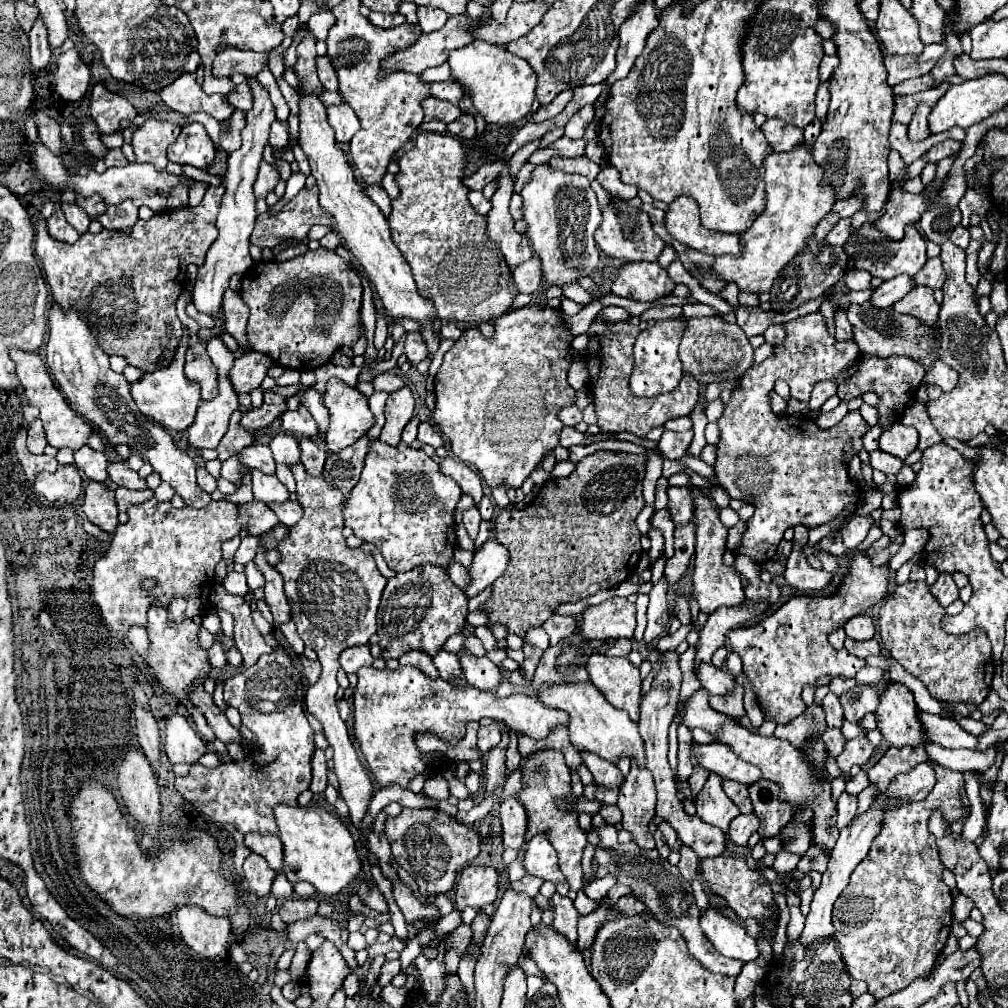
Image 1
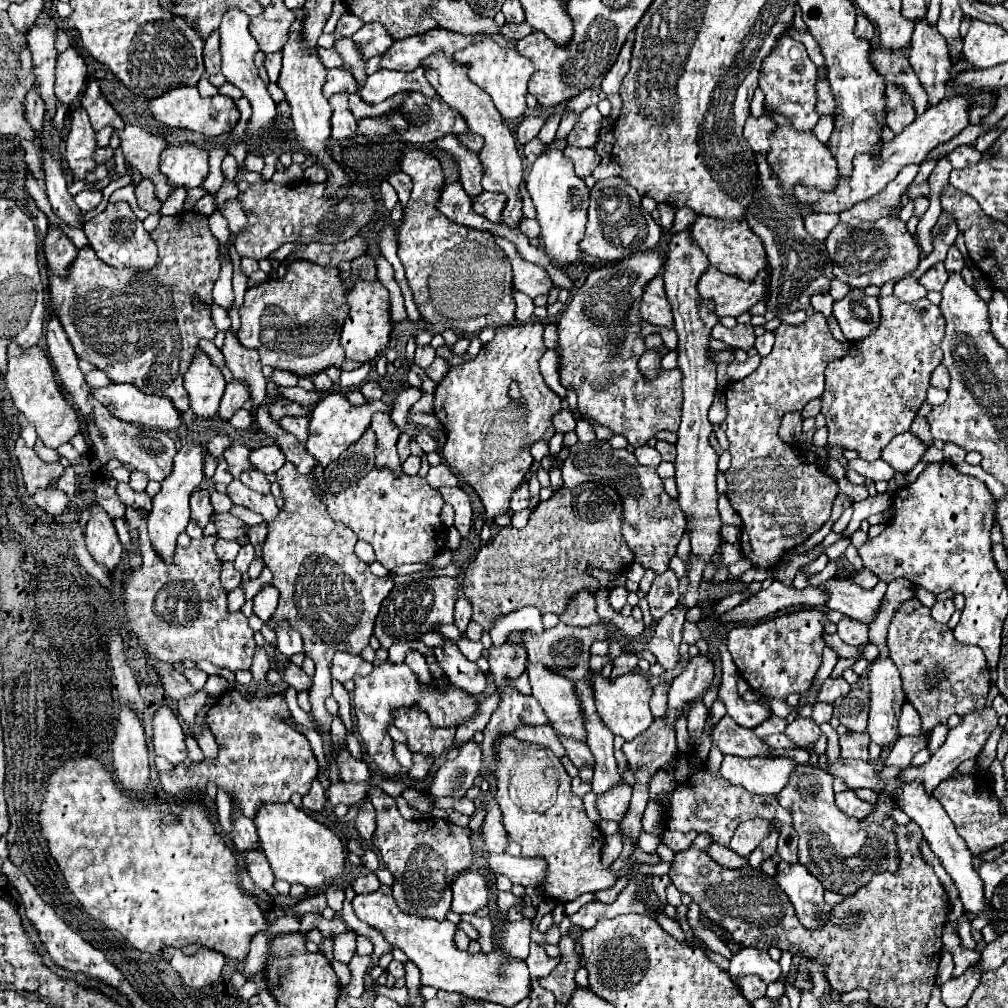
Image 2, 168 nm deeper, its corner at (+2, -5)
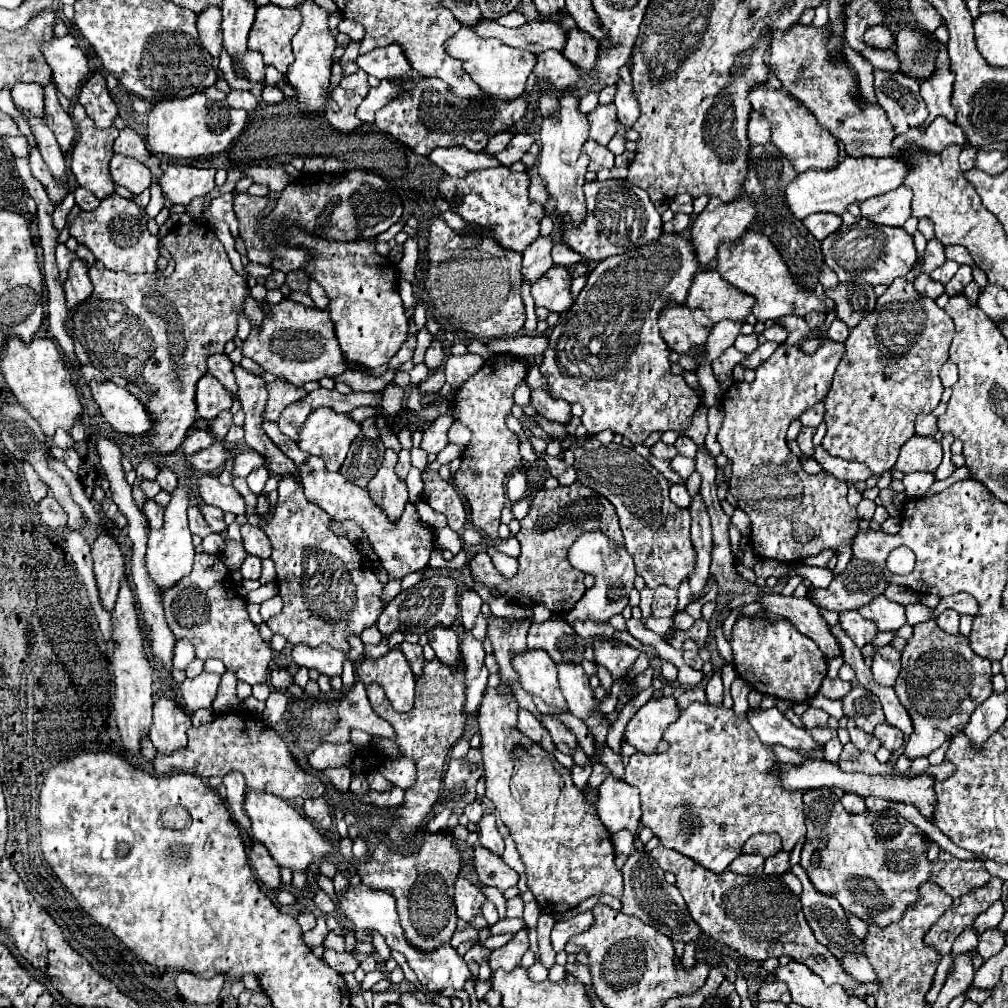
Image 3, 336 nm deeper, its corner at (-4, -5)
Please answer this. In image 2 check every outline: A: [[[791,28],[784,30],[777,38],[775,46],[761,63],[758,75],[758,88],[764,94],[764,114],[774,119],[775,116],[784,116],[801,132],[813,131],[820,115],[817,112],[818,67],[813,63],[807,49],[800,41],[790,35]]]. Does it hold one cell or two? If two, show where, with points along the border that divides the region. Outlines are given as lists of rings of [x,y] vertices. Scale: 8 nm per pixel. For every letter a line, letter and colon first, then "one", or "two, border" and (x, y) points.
A: one

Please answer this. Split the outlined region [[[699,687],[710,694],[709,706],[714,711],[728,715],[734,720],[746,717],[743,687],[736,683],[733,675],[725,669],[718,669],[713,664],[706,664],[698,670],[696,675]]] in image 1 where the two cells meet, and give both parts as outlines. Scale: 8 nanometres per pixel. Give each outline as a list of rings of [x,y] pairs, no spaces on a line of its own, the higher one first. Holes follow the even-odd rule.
[[[706,664],[696,675],[699,687],[706,689],[710,695],[727,695],[735,690],[736,681],[725,669],[718,669],[713,664]]]
[[[736,684],[735,690],[727,695],[710,695],[709,706],[711,706],[714,711],[718,711],[723,715],[728,715],[734,720],[740,720],[746,717],[744,706],[744,690],[739,684]]]

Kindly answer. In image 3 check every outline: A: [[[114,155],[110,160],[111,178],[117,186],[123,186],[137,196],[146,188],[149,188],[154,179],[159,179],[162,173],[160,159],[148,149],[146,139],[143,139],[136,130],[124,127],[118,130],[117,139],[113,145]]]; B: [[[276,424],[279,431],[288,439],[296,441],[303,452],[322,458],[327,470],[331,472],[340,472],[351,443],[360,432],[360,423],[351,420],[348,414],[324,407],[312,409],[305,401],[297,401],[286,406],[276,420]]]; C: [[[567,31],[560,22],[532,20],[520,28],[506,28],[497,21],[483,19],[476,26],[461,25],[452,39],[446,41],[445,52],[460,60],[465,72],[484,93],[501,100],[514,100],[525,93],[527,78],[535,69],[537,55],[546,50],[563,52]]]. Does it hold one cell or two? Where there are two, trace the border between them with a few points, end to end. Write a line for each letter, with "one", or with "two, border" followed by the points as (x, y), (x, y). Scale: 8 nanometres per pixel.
A: two, border (114, 153), (134, 157), (150, 172), (153, 179)
B: two, border (312, 409), (299, 428), (296, 441)
C: two, border (472, 28), (483, 37), (498, 37), (508, 45), (532, 51), (536, 55)

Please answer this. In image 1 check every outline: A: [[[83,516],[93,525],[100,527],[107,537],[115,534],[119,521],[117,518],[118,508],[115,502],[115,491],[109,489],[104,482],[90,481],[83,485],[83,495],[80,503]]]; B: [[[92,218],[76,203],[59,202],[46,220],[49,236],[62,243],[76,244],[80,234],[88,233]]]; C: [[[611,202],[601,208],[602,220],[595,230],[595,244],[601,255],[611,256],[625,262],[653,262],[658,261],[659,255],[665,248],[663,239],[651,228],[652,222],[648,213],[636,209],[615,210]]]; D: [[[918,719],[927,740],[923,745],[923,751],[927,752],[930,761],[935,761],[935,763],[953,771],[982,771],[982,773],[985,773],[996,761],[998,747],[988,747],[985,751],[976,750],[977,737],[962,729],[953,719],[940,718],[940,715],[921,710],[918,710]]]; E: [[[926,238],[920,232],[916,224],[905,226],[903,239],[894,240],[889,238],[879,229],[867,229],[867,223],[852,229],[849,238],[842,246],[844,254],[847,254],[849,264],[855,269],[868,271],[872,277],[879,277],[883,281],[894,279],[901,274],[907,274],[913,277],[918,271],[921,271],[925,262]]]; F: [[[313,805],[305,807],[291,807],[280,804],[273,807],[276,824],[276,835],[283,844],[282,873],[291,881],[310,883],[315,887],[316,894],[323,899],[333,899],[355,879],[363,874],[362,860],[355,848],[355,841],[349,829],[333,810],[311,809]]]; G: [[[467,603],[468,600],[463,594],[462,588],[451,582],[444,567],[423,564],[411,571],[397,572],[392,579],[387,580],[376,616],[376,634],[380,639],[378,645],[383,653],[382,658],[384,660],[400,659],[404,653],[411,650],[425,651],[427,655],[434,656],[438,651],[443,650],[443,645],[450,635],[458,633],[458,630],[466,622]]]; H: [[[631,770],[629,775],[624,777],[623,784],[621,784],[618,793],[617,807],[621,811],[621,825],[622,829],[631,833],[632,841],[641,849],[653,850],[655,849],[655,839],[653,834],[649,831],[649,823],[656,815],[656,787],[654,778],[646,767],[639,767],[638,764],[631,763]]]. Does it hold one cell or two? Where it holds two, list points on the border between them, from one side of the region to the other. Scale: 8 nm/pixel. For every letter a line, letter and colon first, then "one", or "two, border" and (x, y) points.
A: one
B: two, border (58, 206), (64, 214), (64, 218), (79, 234)
C: one
D: two, border (927, 741), (932, 741), (943, 747), (963, 747), (975, 750)
E: one
F: one
G: one
H: one

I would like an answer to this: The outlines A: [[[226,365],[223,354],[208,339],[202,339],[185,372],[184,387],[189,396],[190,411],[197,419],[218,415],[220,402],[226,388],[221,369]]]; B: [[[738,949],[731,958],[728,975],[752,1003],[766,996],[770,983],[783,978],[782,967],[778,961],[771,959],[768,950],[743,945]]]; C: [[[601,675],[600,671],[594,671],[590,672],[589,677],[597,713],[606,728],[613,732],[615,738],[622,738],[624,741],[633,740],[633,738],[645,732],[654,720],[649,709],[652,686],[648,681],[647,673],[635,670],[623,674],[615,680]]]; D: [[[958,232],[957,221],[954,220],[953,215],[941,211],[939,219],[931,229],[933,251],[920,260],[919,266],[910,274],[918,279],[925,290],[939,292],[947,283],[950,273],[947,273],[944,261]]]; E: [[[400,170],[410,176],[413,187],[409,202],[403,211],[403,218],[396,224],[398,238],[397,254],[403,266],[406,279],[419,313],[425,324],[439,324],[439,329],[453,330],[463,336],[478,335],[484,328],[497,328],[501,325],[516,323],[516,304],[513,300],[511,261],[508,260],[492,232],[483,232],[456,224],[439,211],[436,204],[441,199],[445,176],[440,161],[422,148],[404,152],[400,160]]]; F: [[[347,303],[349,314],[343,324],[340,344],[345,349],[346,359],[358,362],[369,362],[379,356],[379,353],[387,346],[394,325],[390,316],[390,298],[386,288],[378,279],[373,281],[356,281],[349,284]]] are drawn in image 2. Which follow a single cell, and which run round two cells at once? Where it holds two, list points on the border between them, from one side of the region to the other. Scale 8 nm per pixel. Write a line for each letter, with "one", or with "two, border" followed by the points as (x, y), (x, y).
A: two, border (198, 347), (208, 357), (220, 369)
B: two, border (729, 975), (757, 975), (767, 985)
C: one
D: two, border (943, 262), (939, 261), (931, 265), (918, 279)
E: one
F: one

